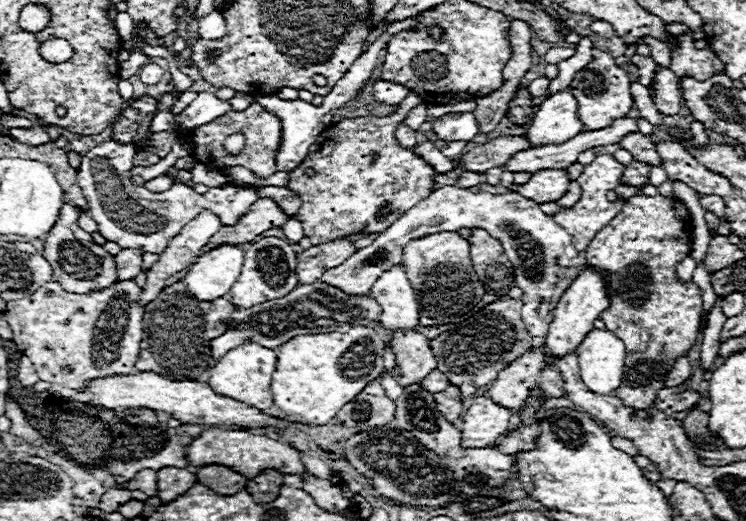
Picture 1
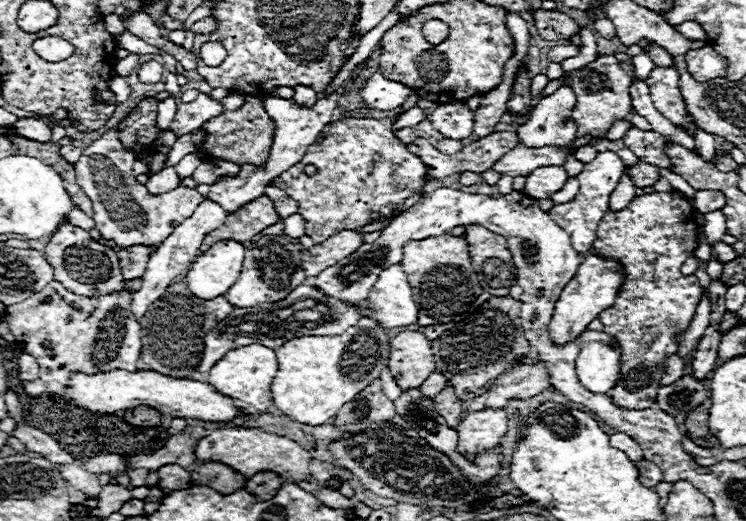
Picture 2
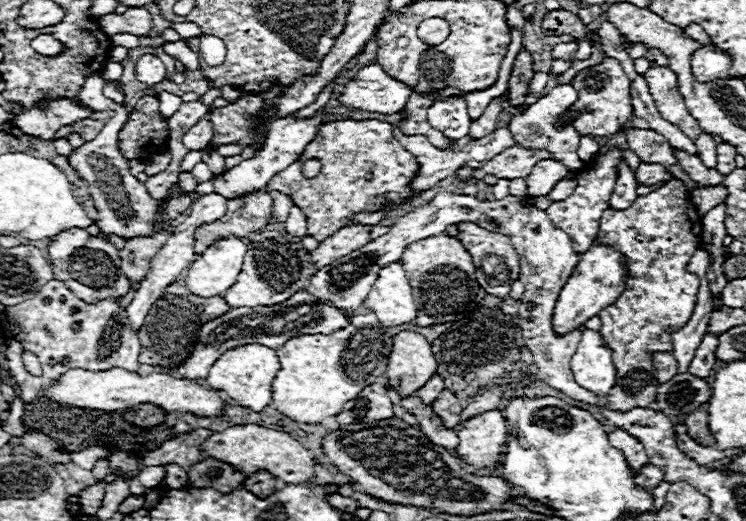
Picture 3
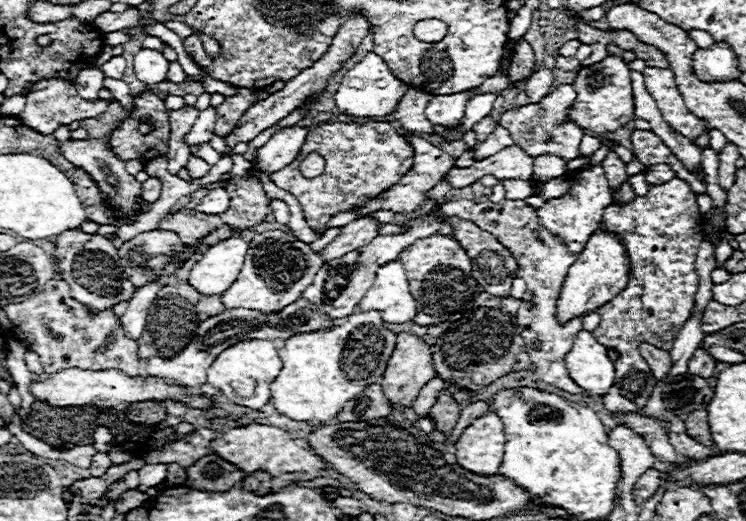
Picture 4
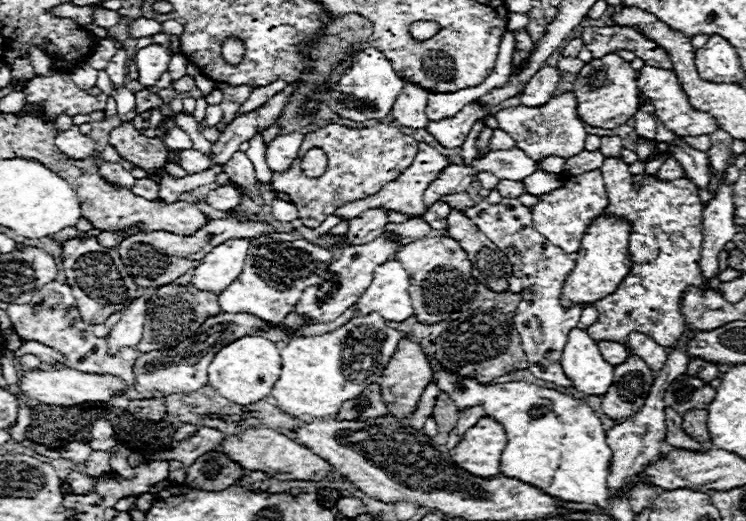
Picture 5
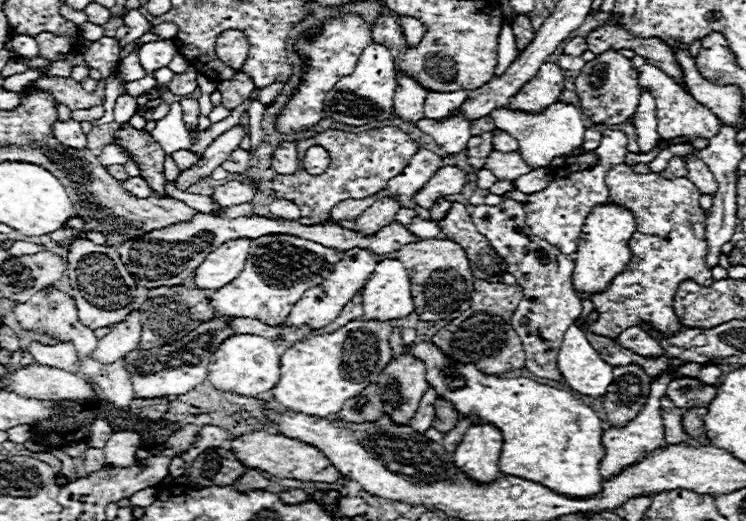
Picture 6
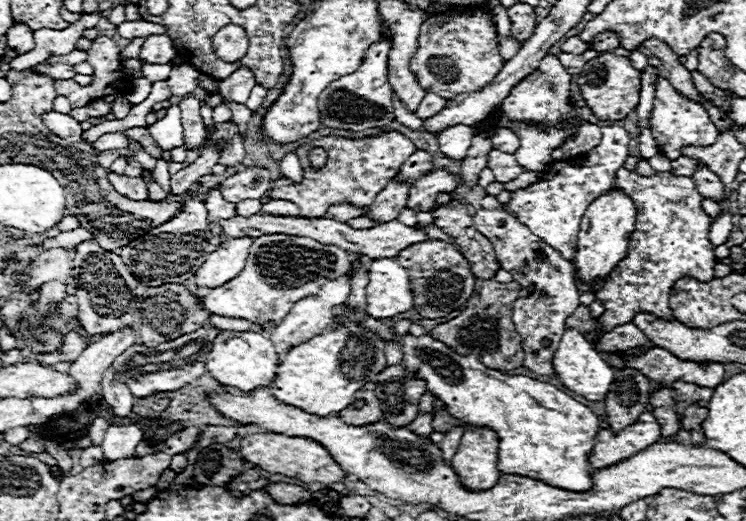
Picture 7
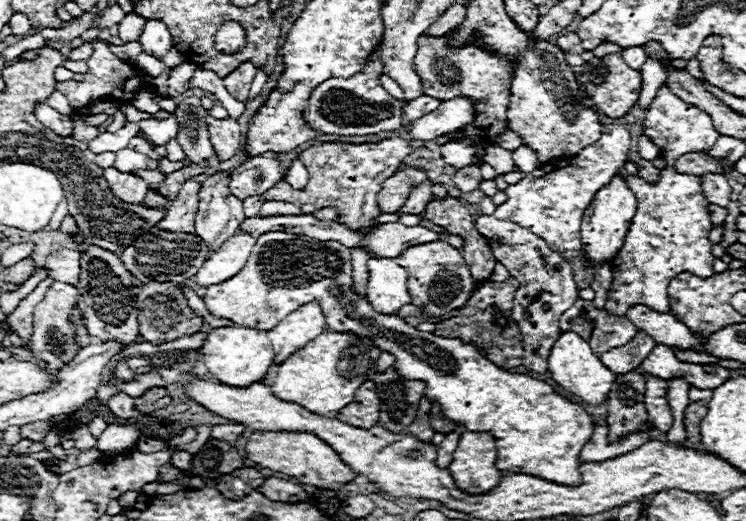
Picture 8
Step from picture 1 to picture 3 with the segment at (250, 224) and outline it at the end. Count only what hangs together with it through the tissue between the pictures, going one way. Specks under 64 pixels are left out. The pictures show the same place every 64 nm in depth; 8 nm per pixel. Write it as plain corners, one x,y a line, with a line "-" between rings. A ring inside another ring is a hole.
258,190
246,196
236,196
228,200
226,214
210,224
202,224
194,234
194,252
202,254
214,240
226,238
230,234
244,238
246,234
260,230
272,218
272,198
268,192

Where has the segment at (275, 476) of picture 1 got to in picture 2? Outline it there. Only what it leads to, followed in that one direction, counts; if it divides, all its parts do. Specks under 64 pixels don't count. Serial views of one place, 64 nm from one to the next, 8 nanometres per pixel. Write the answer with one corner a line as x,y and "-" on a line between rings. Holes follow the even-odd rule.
258,472
258,474
254,474
252,478
246,480
244,488
250,494
254,494
258,500
268,500
278,492
280,486
282,486
282,478
278,474
274,474
274,472

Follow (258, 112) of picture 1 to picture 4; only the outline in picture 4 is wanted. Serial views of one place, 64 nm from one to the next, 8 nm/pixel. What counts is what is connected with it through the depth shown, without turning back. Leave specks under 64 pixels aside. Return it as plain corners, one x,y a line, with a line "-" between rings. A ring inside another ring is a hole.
236,88
234,96
224,98
224,102
218,106
218,120
214,126
214,132
218,136
226,136
238,122
238,118
252,106
256,100
256,92
250,92
246,88

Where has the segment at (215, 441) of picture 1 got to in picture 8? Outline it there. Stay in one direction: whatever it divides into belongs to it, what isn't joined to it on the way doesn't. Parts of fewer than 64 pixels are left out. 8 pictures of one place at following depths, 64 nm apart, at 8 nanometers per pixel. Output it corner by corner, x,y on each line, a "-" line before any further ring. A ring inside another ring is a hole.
254,432
246,444
246,456
264,468
284,472
288,476
294,476
302,484
312,484
318,488
328,488
332,484
350,484
356,478
350,466
342,462
338,452
334,452
324,440
310,432

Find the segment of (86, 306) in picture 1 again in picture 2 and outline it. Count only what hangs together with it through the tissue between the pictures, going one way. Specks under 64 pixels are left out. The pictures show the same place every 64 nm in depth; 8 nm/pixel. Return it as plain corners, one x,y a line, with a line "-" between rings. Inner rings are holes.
52,280
48,286
44,286
40,292
32,294
30,298
8,306
4,320
8,322
12,334
16,336
20,350
32,354
38,360
40,378
44,382
66,384
70,372
76,372
76,370
86,374
98,374
98,372
116,370
116,368
136,370
136,362
142,350
142,340
140,340
140,324
134,320
130,312
130,302
132,302
132,294
128,290
120,294
84,298
68,292
60,282

